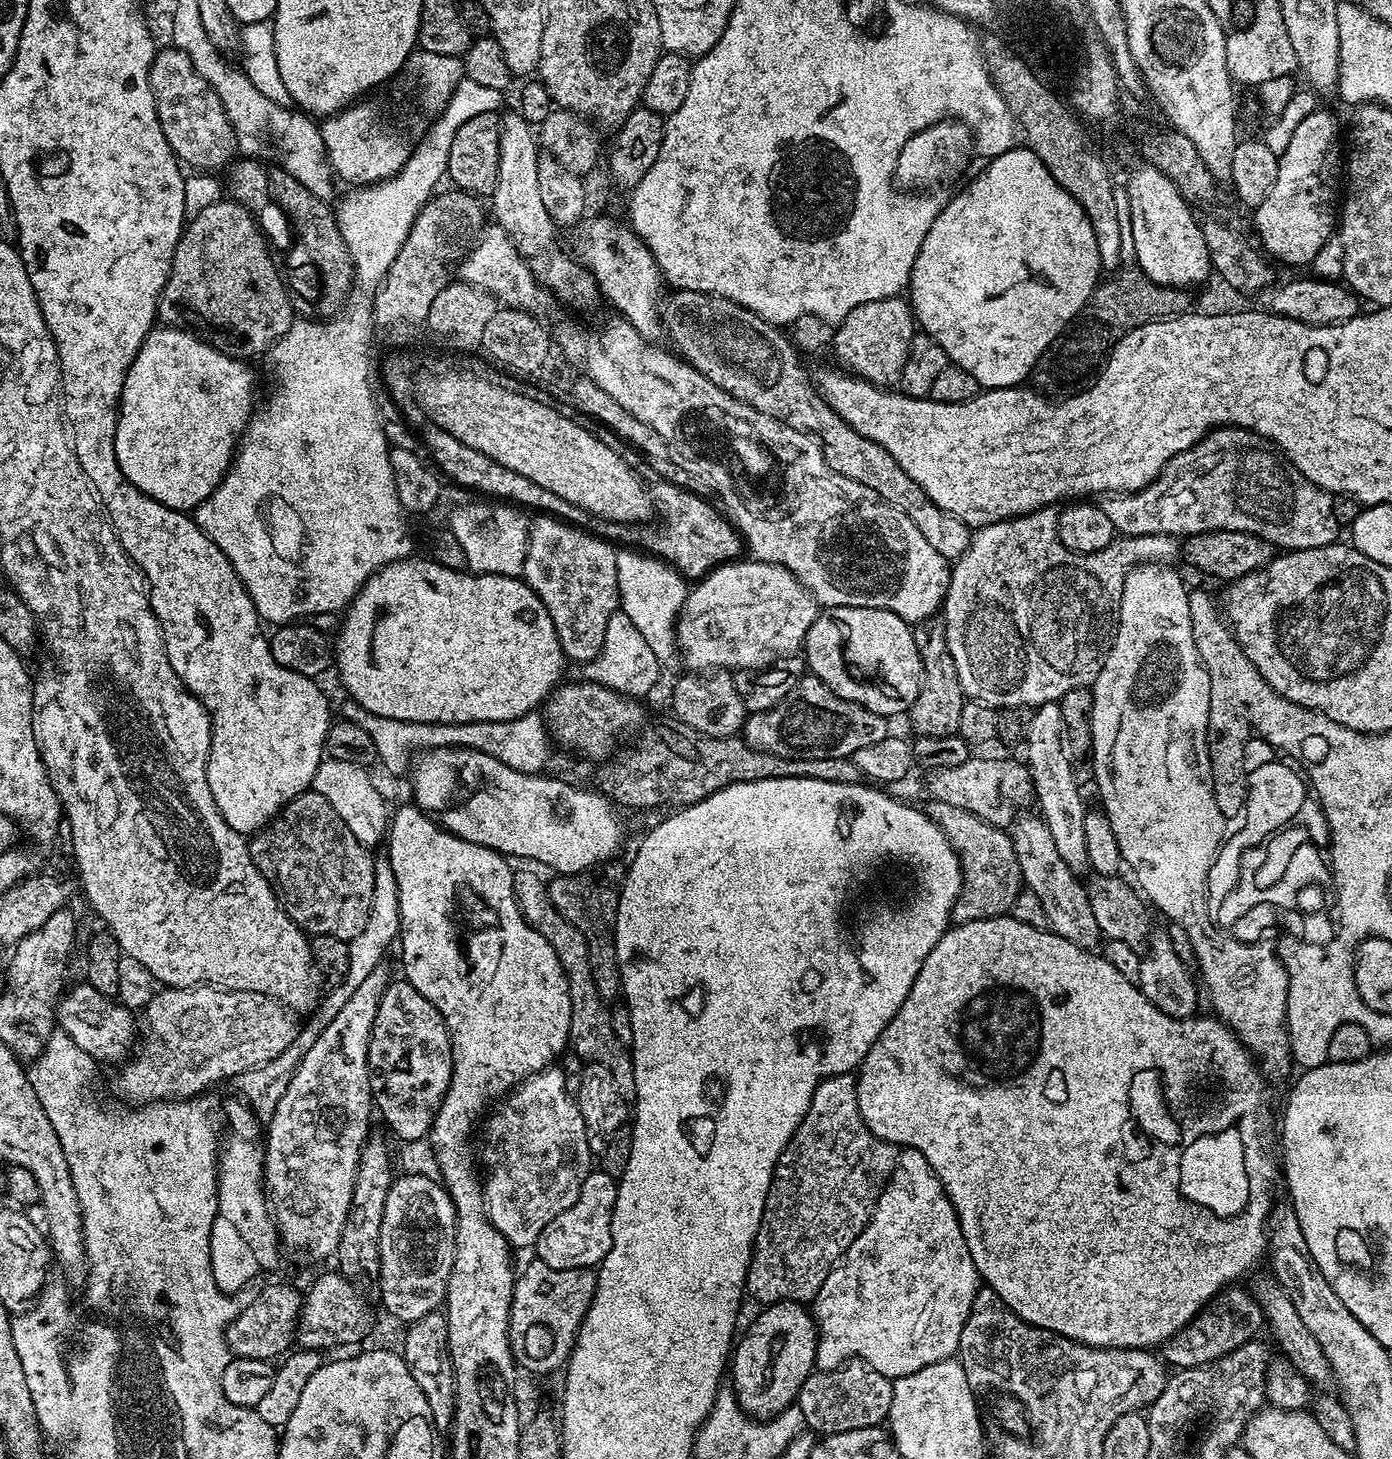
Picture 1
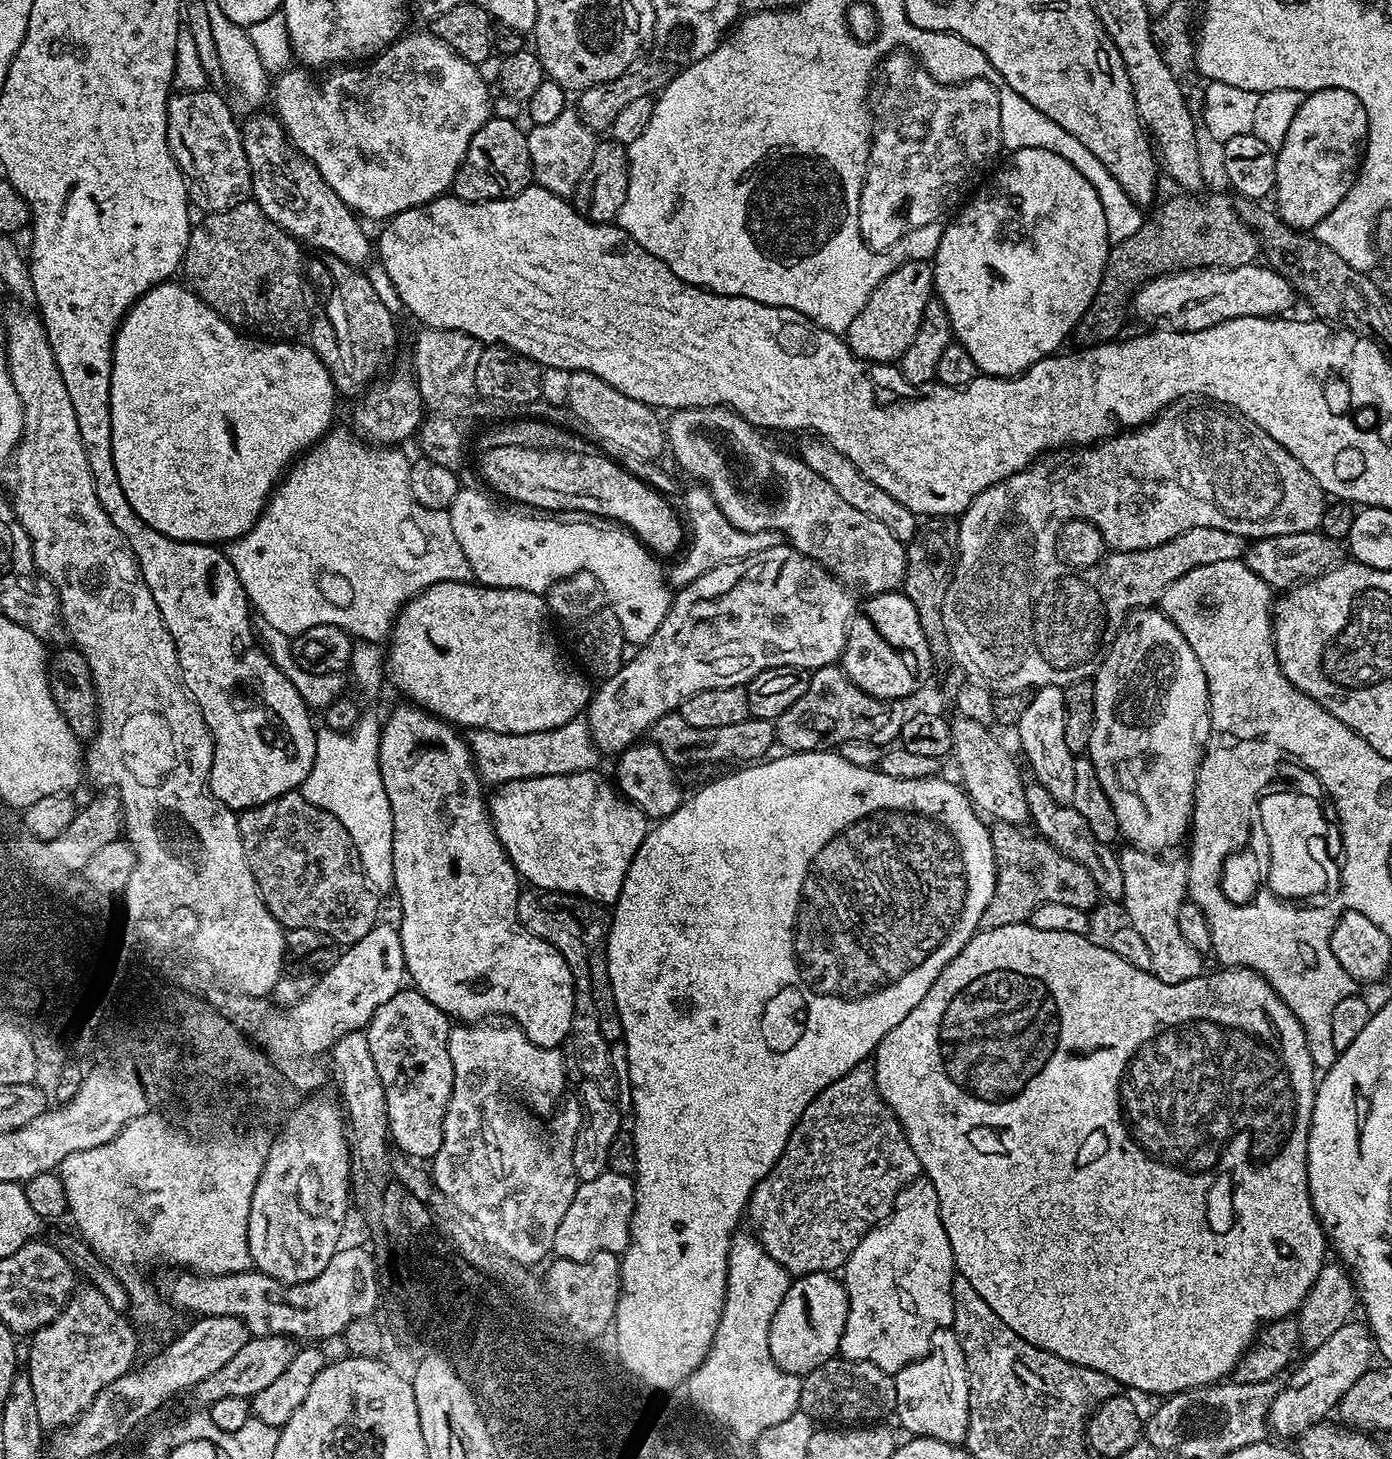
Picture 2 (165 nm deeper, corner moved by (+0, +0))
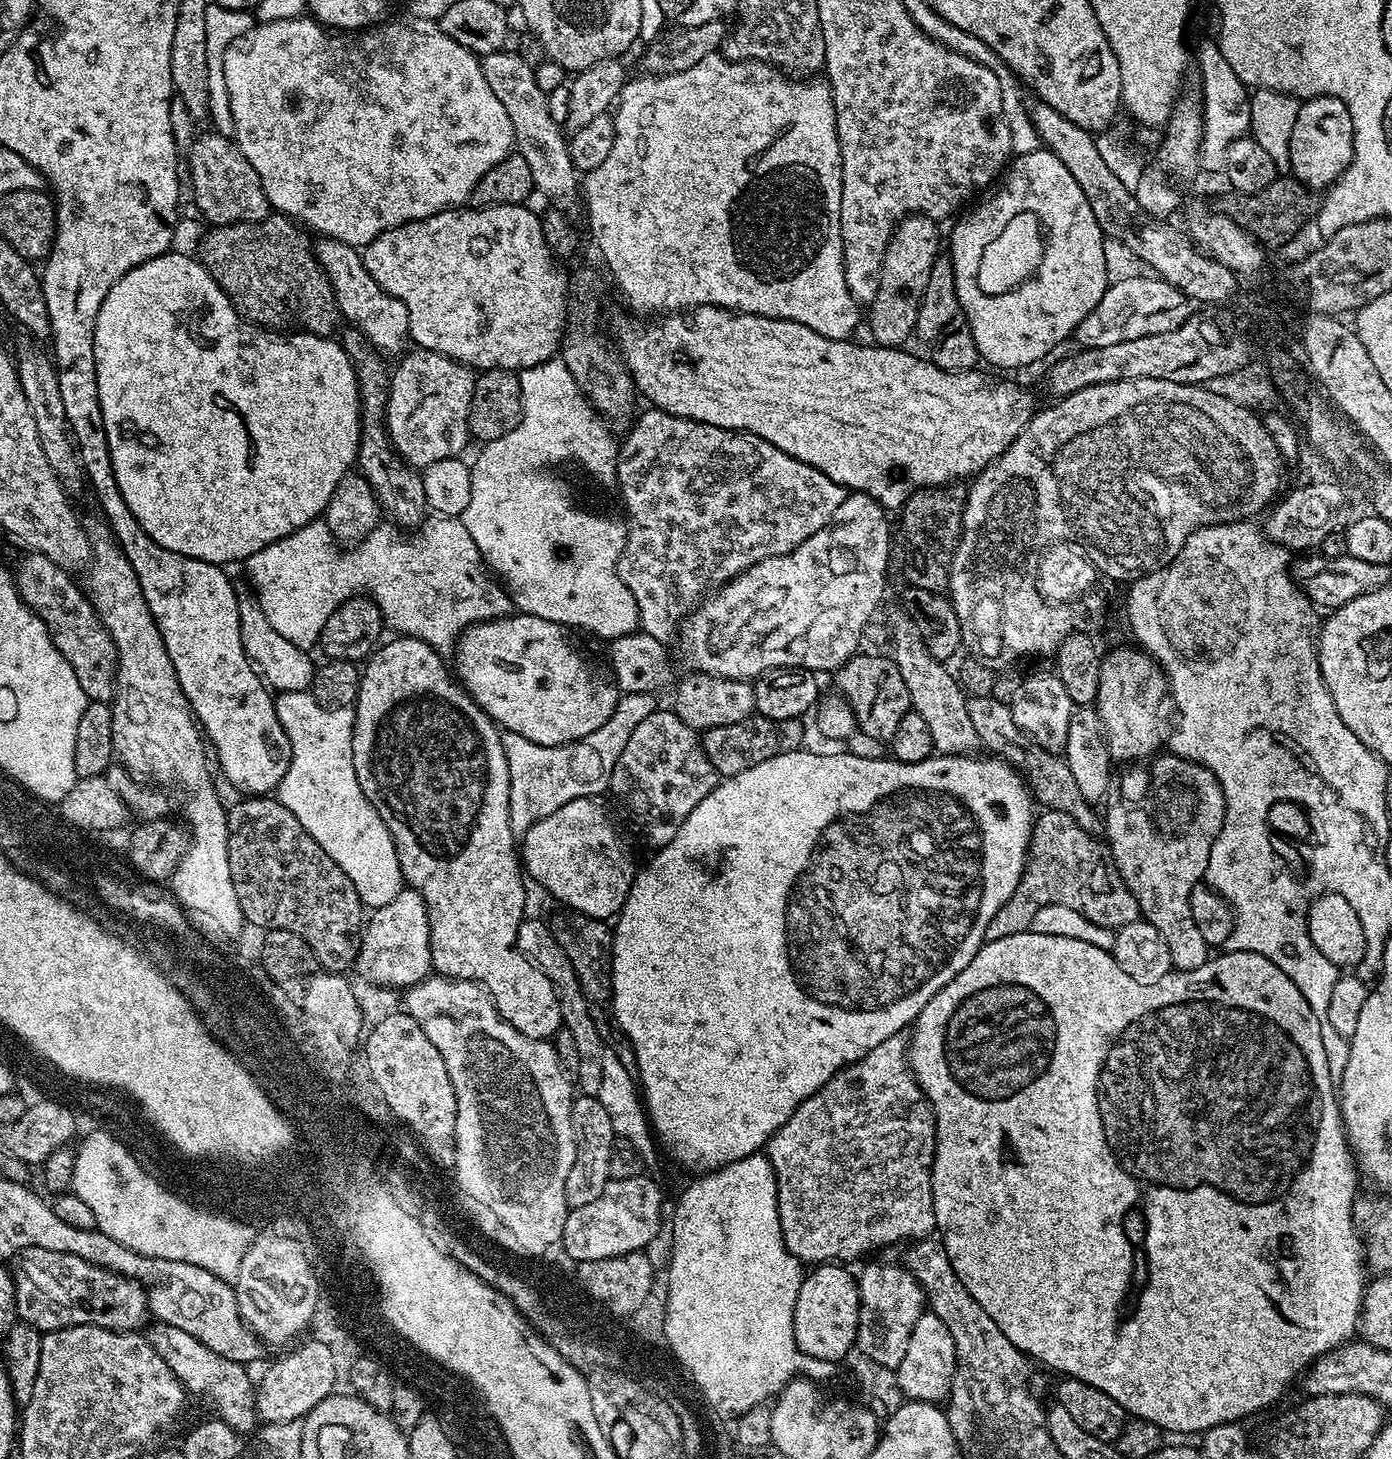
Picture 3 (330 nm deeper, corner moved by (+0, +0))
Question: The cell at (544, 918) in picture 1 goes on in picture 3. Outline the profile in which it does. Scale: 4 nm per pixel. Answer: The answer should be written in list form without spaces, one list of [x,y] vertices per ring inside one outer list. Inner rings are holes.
[[[531,918],[521,920],[516,935],[516,948],[531,964],[537,964],[542,974],[546,974],[546,978],[550,978],[558,996],[563,1027],[566,1032],[568,1028],[569,1034],[572,1035],[572,1044],[576,1047],[577,1058],[580,1059],[580,1073],[577,1074],[575,1083],[578,1088],[580,1083],[579,1091],[583,1095],[596,1097],[602,1084],[602,1054],[606,1049],[602,1043],[601,1029],[594,1022],[594,1018],[590,1018],[590,1010],[586,1006],[586,998],[578,982],[578,974],[574,974],[574,966],[570,966],[570,958],[566,958],[566,950],[558,946],[554,934],[543,919],[531,920]]]

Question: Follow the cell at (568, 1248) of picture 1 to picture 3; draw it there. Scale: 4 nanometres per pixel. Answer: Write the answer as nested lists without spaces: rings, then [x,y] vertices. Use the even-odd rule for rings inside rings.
[[[648,1174],[621,1180],[609,1179],[594,1202],[586,1202],[568,1214],[564,1223],[564,1248],[576,1262],[614,1258],[647,1249],[659,1228],[660,1188]]]

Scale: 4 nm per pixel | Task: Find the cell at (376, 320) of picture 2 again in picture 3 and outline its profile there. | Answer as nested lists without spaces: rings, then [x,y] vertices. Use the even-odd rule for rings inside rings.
[[[355,330],[348,332],[345,338],[342,338],[342,343],[355,366],[360,391],[360,449],[356,455],[359,471],[372,487],[381,513],[393,525],[404,530],[419,529],[425,523],[424,512],[426,513],[428,508],[426,490],[422,490],[422,475],[392,449],[392,442],[388,438],[388,426],[384,422],[390,383],[388,366],[385,366],[386,362],[381,353],[377,352],[363,335]]]

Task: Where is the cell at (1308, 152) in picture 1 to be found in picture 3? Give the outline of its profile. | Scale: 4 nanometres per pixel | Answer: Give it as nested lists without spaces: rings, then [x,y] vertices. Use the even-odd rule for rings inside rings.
[[[1314,96],[1305,99],[1294,122],[1294,134],[1290,134],[1290,172],[1307,188],[1324,190],[1331,186],[1350,166],[1354,154],[1354,122],[1350,122],[1350,110],[1337,96]]]

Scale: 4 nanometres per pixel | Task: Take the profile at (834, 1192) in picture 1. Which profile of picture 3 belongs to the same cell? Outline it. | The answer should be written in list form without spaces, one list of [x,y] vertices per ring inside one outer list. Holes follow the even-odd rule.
[[[901,1034],[886,1038],[886,1042],[878,1042],[878,1046],[874,1046],[874,1050],[870,1050],[858,1062],[849,1064],[848,1067],[838,1072],[834,1078],[830,1078],[830,1082],[823,1084],[816,1093],[810,1098],[806,1098],[794,1110],[794,1114],[789,1118],[777,1132],[772,1135],[766,1145],[766,1155],[772,1164],[772,1169],[776,1175],[776,1189],[778,1190],[778,1218],[782,1226],[782,1238],[786,1242],[786,1246],[790,1250],[790,1254],[794,1254],[801,1262],[808,1266],[819,1266],[825,1262],[848,1262],[844,1260],[856,1260],[863,1252],[868,1252],[871,1248],[880,1248],[883,1244],[892,1244],[895,1240],[900,1240],[903,1236],[912,1236],[908,1238],[928,1238],[933,1235],[936,1228],[936,1215],[932,1209],[932,1159],[936,1153],[936,1116],[932,1113],[932,1108],[928,1101],[924,1098],[924,1091],[918,1086],[916,1079],[912,1077],[912,1069],[908,1066],[908,1041],[907,1035]]]

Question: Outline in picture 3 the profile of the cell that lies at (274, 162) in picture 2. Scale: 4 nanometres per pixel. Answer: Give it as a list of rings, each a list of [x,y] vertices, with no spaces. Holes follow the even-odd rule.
[[[320,238],[315,241],[316,260],[324,267],[330,286],[334,290],[336,305],[345,321],[349,320],[351,327],[364,336],[364,339],[385,357],[399,357],[405,351],[408,336],[408,315],[406,306],[391,296],[366,270],[364,257],[353,245],[337,240]]]

